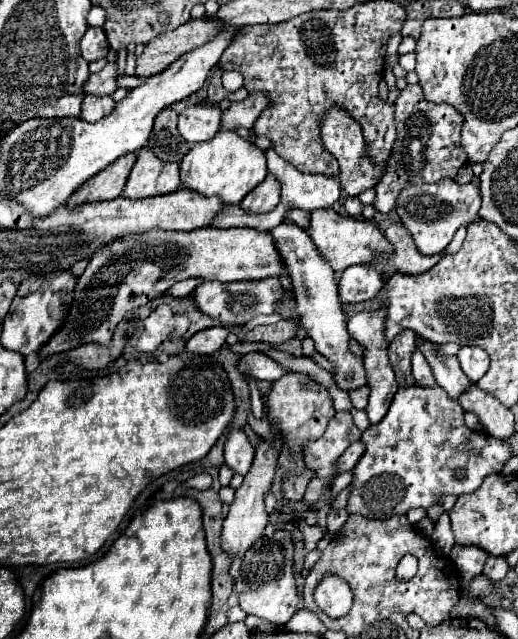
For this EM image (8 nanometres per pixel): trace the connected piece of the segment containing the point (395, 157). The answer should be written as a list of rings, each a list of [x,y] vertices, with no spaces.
[[[408,85],[400,91],[394,107],[396,143],[388,159],[388,169],[376,185],[376,199],[372,203],[380,213],[388,213],[396,205],[398,193],[408,183],[436,183],[446,177],[454,179],[458,169],[468,163],[468,157],[460,147],[460,129],[464,121],[452,105],[428,103],[420,85]]]

